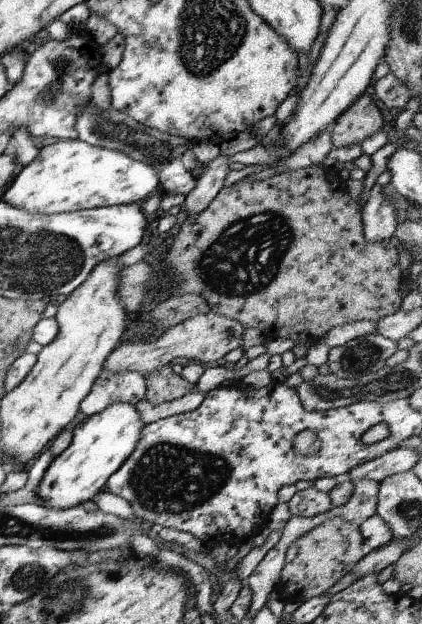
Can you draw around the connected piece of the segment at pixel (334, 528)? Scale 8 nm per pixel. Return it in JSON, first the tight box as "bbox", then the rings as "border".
{"bbox":[280,518,367,600],"border":[[[331,518],[315,526],[313,530],[299,536],[297,542],[287,546],[285,564],[283,564],[280,580],[303,582],[303,600],[317,597],[333,586],[341,577],[353,570],[353,566],[365,556],[367,548],[359,533],[359,524],[347,522],[343,518]]]}

